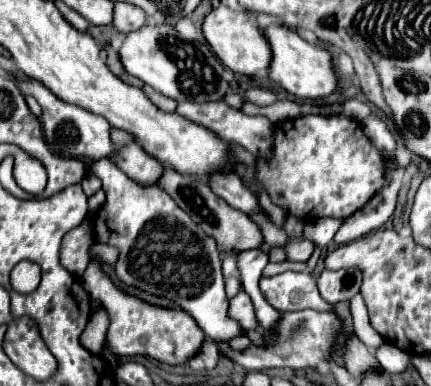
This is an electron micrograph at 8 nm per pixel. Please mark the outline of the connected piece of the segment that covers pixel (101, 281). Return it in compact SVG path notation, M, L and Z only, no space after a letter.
M98 257L90 259L88 269L82 275L82 285L92 299L98 299L106 307L106 313L110 317L106 341L116 355L150 355L158 361L180 365L186 363L186 359L200 349L204 341L204 331L188 313L184 313L184 309L166 309L150 305L140 297L132 297L120 291L104 273L102 261Z

